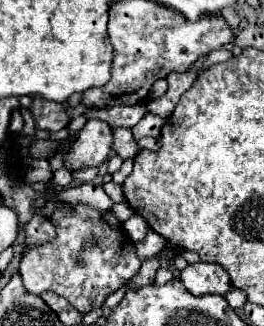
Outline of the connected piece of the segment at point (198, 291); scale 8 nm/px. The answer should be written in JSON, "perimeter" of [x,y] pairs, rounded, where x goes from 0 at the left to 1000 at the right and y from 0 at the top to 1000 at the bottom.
{"perimeter":[[[735,807],[682,837],[682,862],[735,905],[856,905],[879,874],[864,837],[833,813],[803,807]]]}

